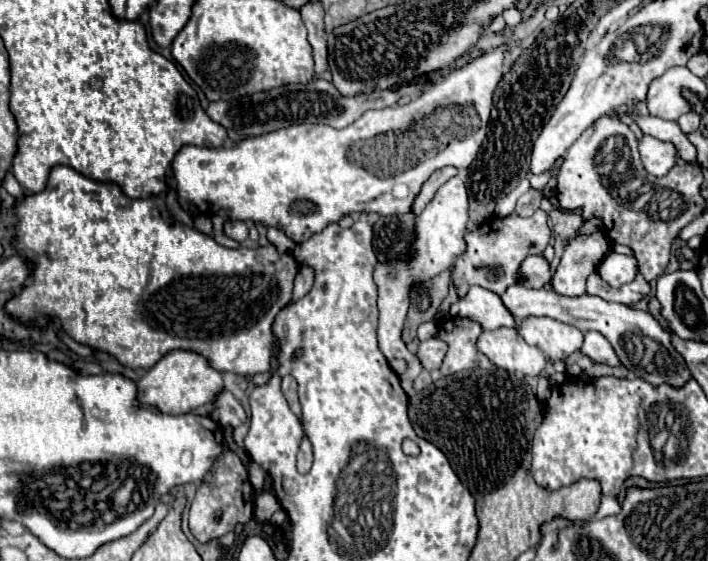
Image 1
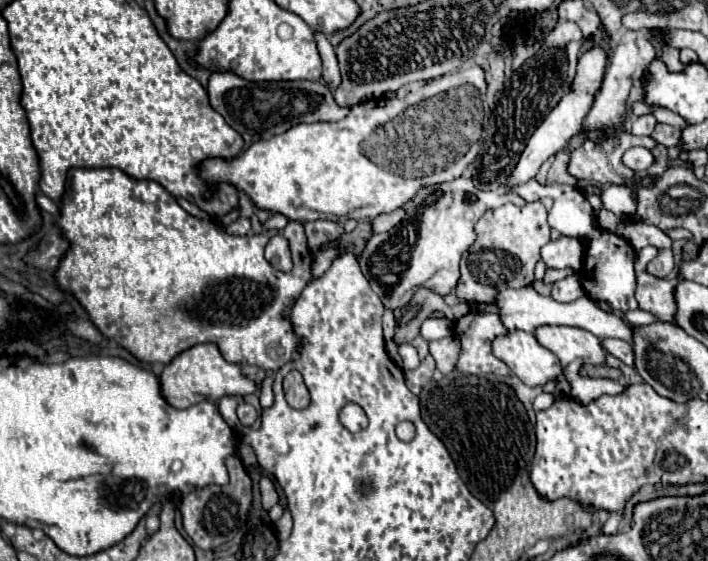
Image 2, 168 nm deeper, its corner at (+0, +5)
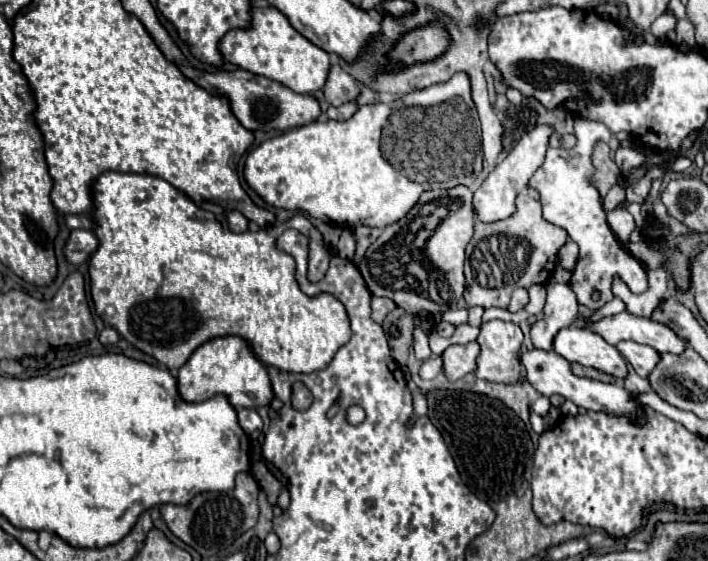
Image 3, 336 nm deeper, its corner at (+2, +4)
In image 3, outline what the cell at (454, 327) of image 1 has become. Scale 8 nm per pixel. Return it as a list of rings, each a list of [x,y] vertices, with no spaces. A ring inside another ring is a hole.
[[[501,319],[481,323],[481,331],[477,337],[481,351],[477,357],[475,375],[491,383],[517,383],[521,377],[521,365],[517,361],[521,341],[523,333],[515,323],[507,323]]]

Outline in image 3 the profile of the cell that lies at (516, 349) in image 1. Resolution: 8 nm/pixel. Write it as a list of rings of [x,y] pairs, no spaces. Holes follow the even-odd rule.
[[[529,349],[525,353],[519,355],[521,365],[527,371],[527,381],[541,393],[541,395],[563,395],[565,399],[573,401],[579,407],[591,409],[591,411],[607,411],[607,413],[615,413],[615,415],[637,415],[639,413],[639,405],[631,401],[631,395],[623,389],[623,385],[619,383],[601,383],[601,381],[593,381],[593,379],[583,379],[583,377],[575,377],[569,369],[569,361],[563,359],[561,355],[557,355],[553,349],[551,351],[543,351],[543,349]]]

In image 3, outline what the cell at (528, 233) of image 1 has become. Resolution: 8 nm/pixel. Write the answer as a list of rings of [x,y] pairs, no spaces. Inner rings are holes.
[[[519,193],[515,205],[517,205],[517,211],[509,219],[503,219],[497,223],[475,221],[475,235],[467,245],[467,261],[465,261],[465,293],[463,295],[469,307],[479,305],[485,309],[489,307],[505,309],[509,305],[509,299],[515,287],[529,289],[533,283],[545,283],[557,265],[557,251],[567,241],[565,231],[561,227],[547,223],[541,217],[541,203],[531,199],[527,193]]]

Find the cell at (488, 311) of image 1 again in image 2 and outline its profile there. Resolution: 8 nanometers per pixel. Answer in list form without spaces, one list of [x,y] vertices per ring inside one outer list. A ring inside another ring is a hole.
[[[525,286],[519,290],[501,290],[497,294],[497,306],[501,308],[501,320],[509,330],[523,330],[523,332],[535,332],[539,326],[551,324],[551,326],[575,326],[583,328],[597,338],[621,338],[631,342],[633,340],[633,328],[615,312],[601,310],[593,300],[587,296],[577,298],[575,302],[557,302],[551,296],[541,296],[533,286]]]

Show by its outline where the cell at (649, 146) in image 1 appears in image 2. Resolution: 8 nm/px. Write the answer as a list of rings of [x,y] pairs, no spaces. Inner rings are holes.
[[[633,146],[623,154],[623,164],[631,170],[637,170],[637,172],[647,170],[653,164],[653,160],[655,160],[653,154],[647,148],[641,148],[641,146]]]

